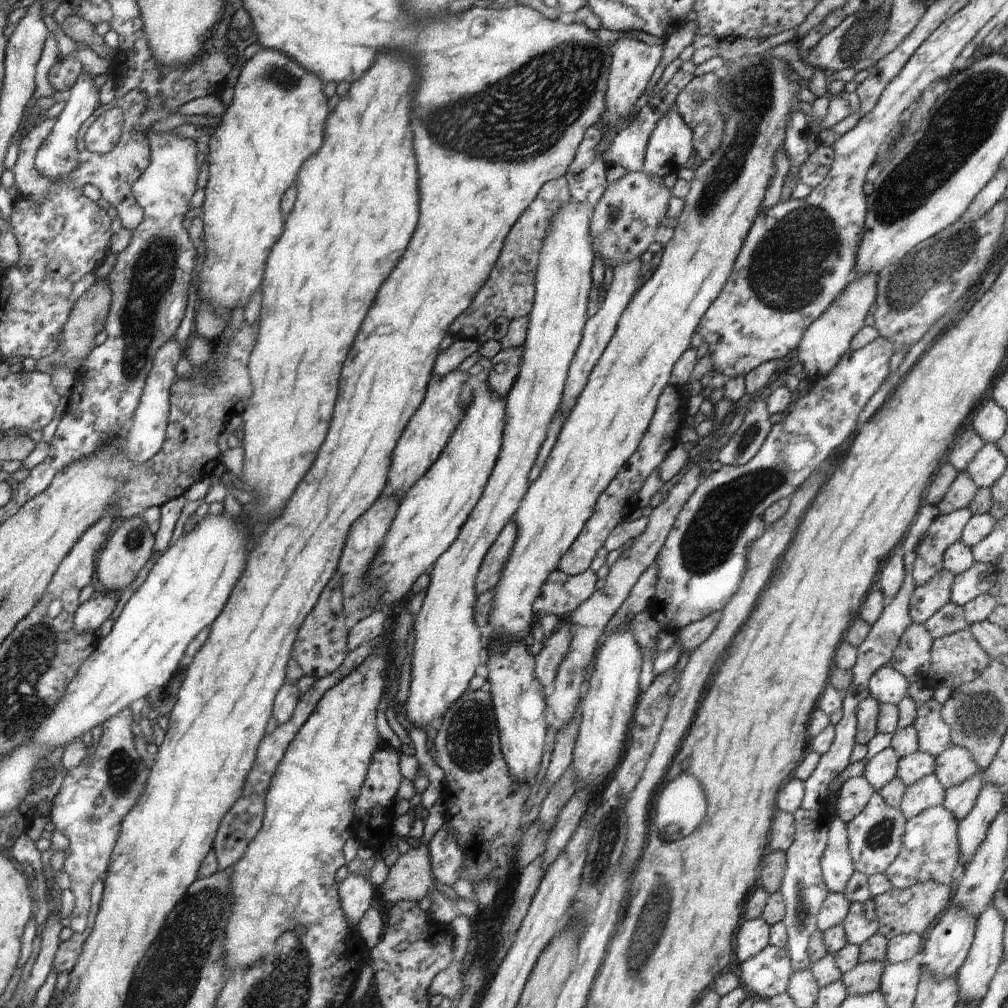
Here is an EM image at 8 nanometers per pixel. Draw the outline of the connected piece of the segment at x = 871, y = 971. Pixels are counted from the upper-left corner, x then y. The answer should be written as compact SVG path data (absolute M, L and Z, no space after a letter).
M882 962L858 963L846 974L841 974L841 981L846 987L846 992L849 995L865 995L878 991L886 964Z

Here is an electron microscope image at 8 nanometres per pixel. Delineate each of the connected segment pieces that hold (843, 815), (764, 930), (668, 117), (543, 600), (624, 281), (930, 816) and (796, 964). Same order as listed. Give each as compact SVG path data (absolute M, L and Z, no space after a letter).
M863 776L846 780L837 792L835 816L845 823L859 818L860 812L866 808L874 793L874 788Z
M762 917L748 920L740 926L736 934L736 958L740 962L746 962L757 952L762 952L766 946L770 945L769 928L771 925L766 924Z
M677 110L660 117L646 145L643 170L665 177L684 168L692 156L693 134Z
M557 568L548 574L547 582L540 586L540 596L532 602L535 612L535 618L540 620L546 614L565 619L573 610L576 610L580 604L584 604L596 590L596 572L591 568L576 575L568 575Z
M634 260L634 262L626 262L626 264L622 264L622 266L616 266L616 270L613 270L614 280L612 280L612 284L610 284L610 288L608 288L608 292L606 292L606 297L601 298L602 300L601 303L599 303L599 310L596 313L593 313L593 315L586 321L581 342L576 349L574 358L569 366L561 398L562 402L559 406L559 411L564 412L566 416L568 416L570 412L572 412L572 408L576 406L578 396L582 394L582 390L584 390L584 387L586 386L588 375L592 372L594 366L596 366L596 363L602 356L609 340L614 336L620 316L622 316L622 313L626 310L626 306L630 304L630 300L632 300L638 287L645 279L642 278L642 270L640 270L640 266L640 260Z
M942 805L926 809L907 820L902 836L902 848L895 861L884 872L893 888L905 889L928 881L950 886L954 882L952 875L960 872L960 848L956 836L958 824L960 821Z
M802 807L795 810L793 815L796 832L792 846L785 852L786 868L779 891L785 904L785 916L782 922L786 925L788 933L786 948L791 958L791 969L794 972L802 972L811 968L808 945L812 933L818 929L817 916L829 893L821 871L821 858L826 848L832 817L828 813L812 812Z

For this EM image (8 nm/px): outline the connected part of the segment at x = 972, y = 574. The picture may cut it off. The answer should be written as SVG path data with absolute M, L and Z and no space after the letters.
M975 562L968 570L955 575L950 588L950 600L964 606L981 594L986 594L996 583L994 565Z

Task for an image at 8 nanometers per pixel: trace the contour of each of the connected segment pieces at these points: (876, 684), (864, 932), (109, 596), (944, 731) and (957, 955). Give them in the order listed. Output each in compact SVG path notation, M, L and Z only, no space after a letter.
M888 663L872 674L869 680L869 695L876 698L879 704L898 706L900 700L907 695L909 684L907 678Z
M874 899L866 902L849 903L848 916L844 918L843 927L848 944L860 946L878 933L879 922L874 908Z
M106 592L97 598L90 598L79 605L74 613L74 630L78 634L94 632L103 622L106 622L118 602L120 592Z
M934 699L917 706L917 715L913 724L917 732L919 751L936 758L952 745L950 727L940 718L942 703Z
M960 906L949 908L940 922L932 928L932 932L928 934L924 949L918 958L920 964L924 965L926 970L930 970L934 976L954 978L968 956L976 929L977 918L974 918L970 912L966 912L966 908L960 908Z

